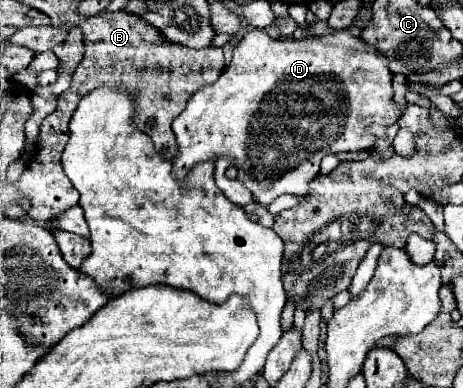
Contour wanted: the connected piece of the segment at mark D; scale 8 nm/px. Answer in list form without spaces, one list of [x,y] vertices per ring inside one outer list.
[[[250,31],[236,45],[232,61],[218,81],[196,91],[182,115],[174,119],[172,131],[176,135],[178,153],[174,157],[172,177],[186,183],[196,163],[232,157],[236,161],[238,181],[246,189],[252,189],[256,203],[270,205],[284,193],[304,197],[326,155],[346,151],[346,147],[354,147],[354,151],[368,149],[374,145],[368,127],[374,123],[390,127],[400,115],[402,111],[394,103],[388,61],[350,31],[304,37],[300,41],[272,39],[266,31]]]

